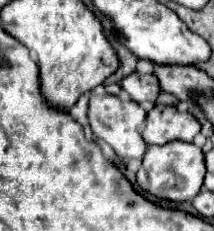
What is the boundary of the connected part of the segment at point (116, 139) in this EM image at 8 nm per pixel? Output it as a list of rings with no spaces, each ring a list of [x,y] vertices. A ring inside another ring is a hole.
[[[98,93],[92,95],[90,99],[90,107],[88,107],[88,123],[92,127],[92,131],[96,133],[96,137],[104,139],[122,161],[128,159],[140,159],[146,151],[146,143],[140,137],[140,129],[144,125],[146,119],[146,111],[132,99],[120,99],[116,95],[108,95],[108,93]]]

